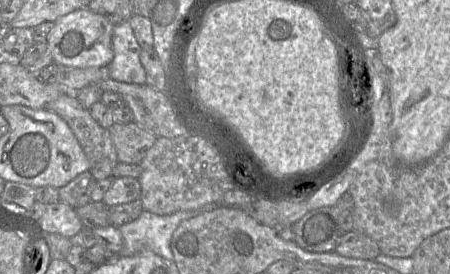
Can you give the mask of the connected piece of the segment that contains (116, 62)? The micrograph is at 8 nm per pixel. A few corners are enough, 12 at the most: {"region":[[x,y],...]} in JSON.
{"region":[[129,21],[114,25],[109,77],[146,84]]}

